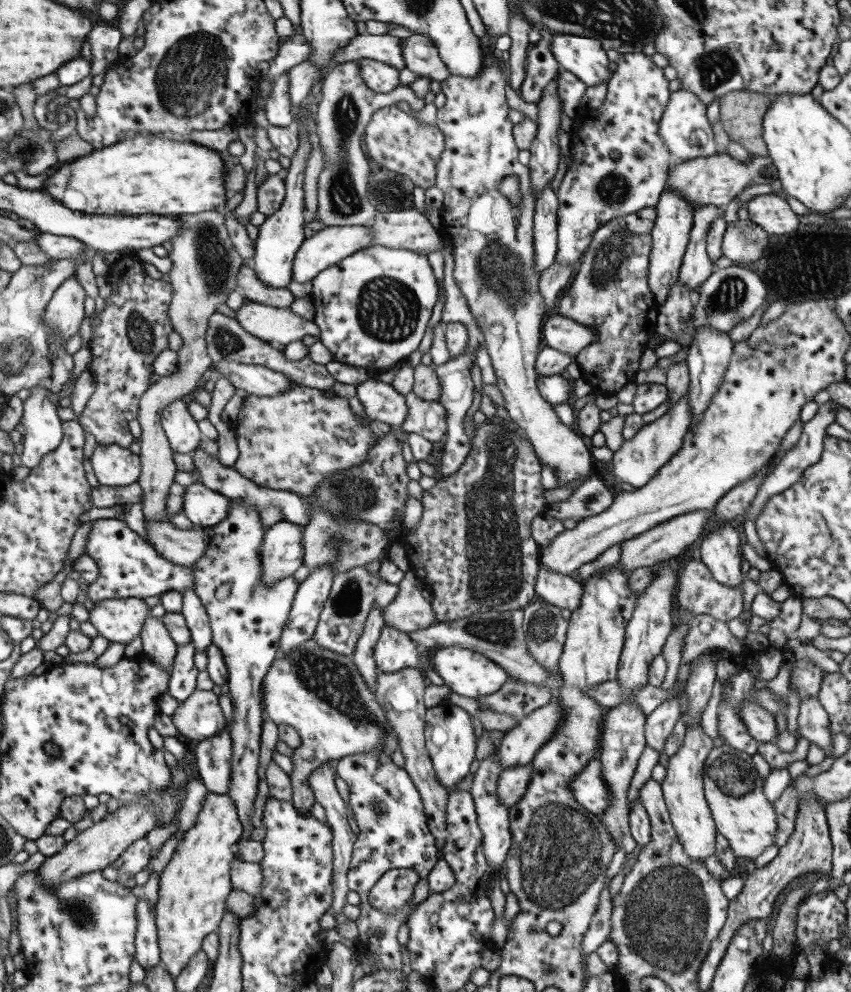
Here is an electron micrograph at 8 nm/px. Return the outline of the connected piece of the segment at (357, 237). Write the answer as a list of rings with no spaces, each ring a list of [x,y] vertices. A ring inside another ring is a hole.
[[[333,226],[319,230],[309,238],[304,238],[299,245],[292,260],[291,278],[299,284],[309,282],[318,272],[333,266],[343,260],[346,256],[361,250],[363,247],[371,246],[372,235],[369,226]]]

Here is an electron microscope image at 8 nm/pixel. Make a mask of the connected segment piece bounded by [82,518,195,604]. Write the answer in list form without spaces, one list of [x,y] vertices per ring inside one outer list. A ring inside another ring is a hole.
[[[121,519],[92,520],[82,552],[92,558],[99,571],[97,578],[88,584],[86,592],[93,604],[115,598],[144,600],[147,597],[159,597],[169,590],[183,594],[183,590],[193,590],[195,586],[189,567],[173,565],[159,556],[145,539],[131,531]]]

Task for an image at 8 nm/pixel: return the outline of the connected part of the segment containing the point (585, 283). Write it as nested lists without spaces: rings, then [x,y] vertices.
[[[645,208],[625,218],[613,218],[593,233],[574,269],[571,281],[556,302],[554,314],[585,323],[598,330],[596,342],[581,349],[575,363],[582,378],[596,394],[615,394],[634,380],[640,356],[654,326],[660,304],[647,284],[648,256],[655,208]]]

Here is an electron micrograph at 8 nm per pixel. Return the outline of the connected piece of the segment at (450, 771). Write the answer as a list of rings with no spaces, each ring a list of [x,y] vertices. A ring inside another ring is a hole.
[[[449,701],[441,702],[425,710],[424,713],[424,745],[427,749],[435,778],[437,782],[449,790],[453,788],[467,773],[472,771],[475,758],[475,737],[469,715],[465,710],[451,704]]]

